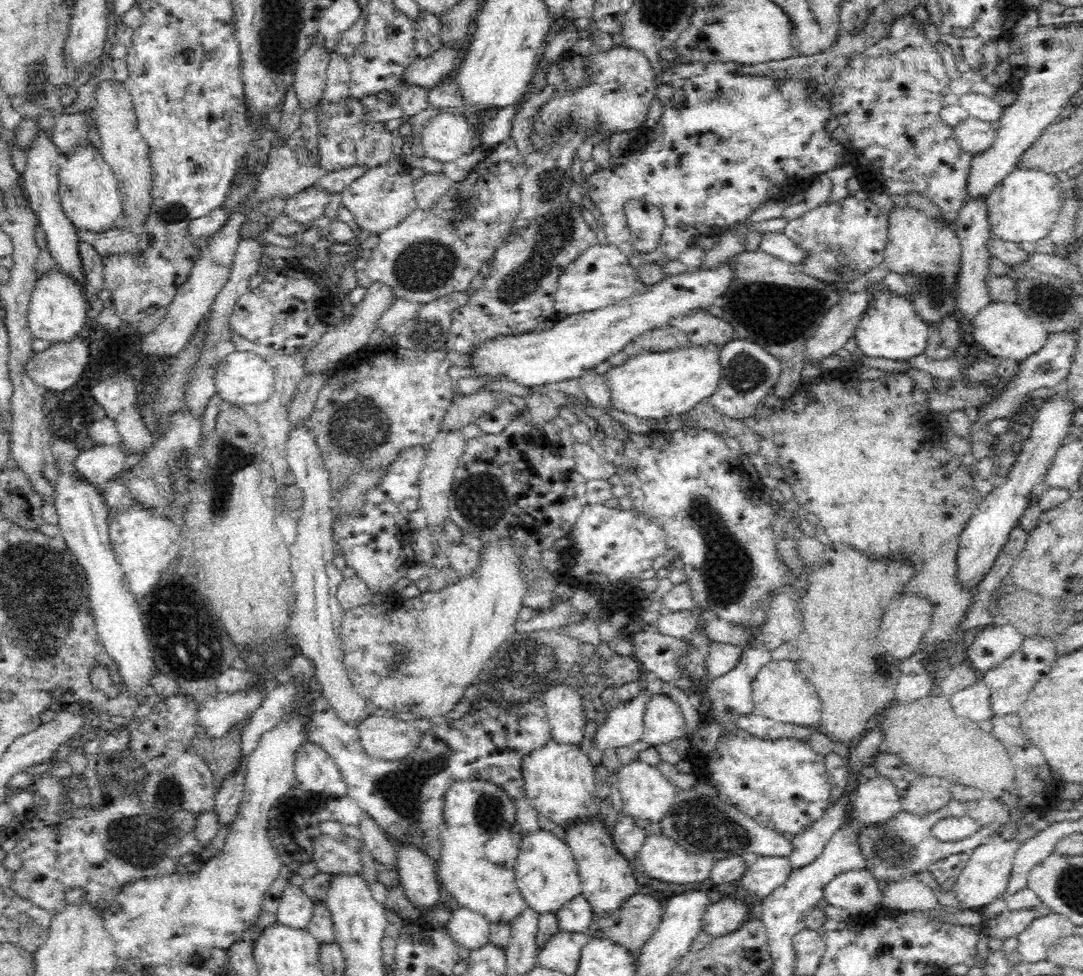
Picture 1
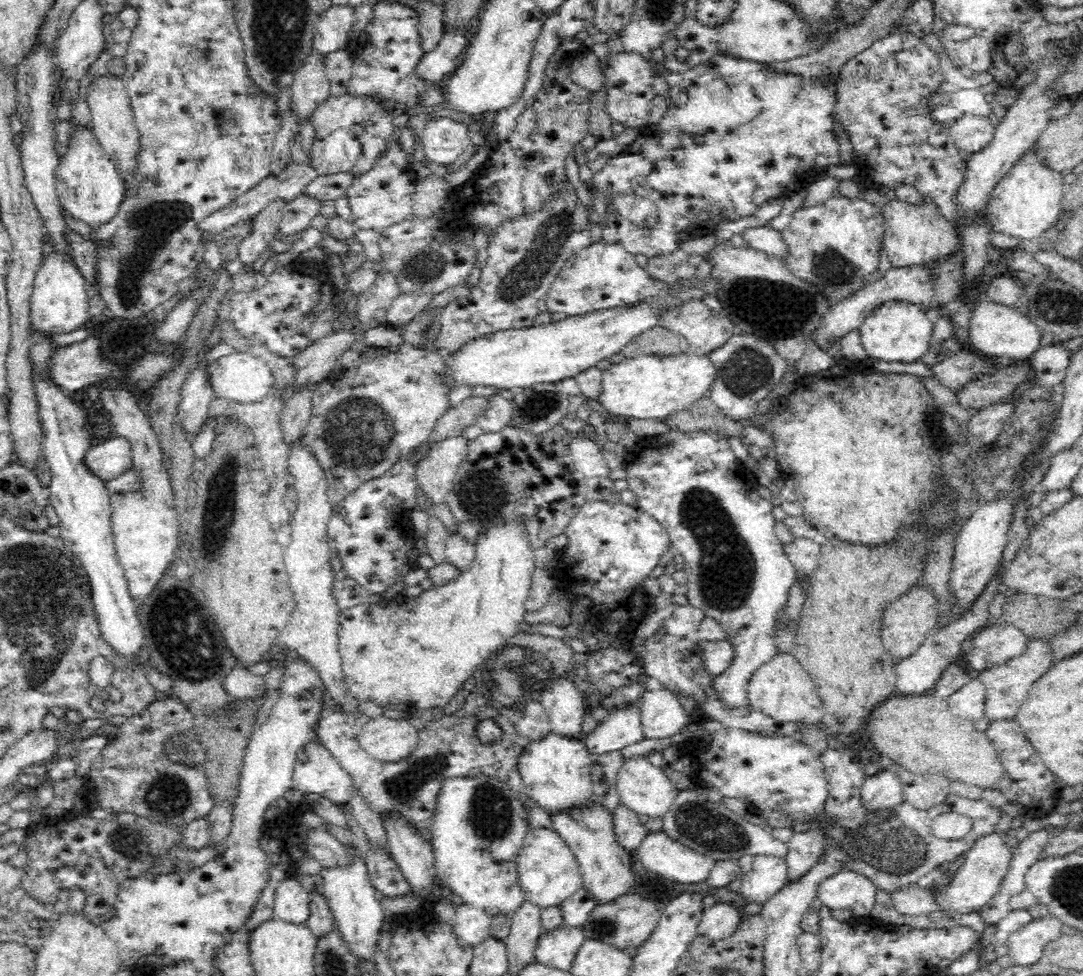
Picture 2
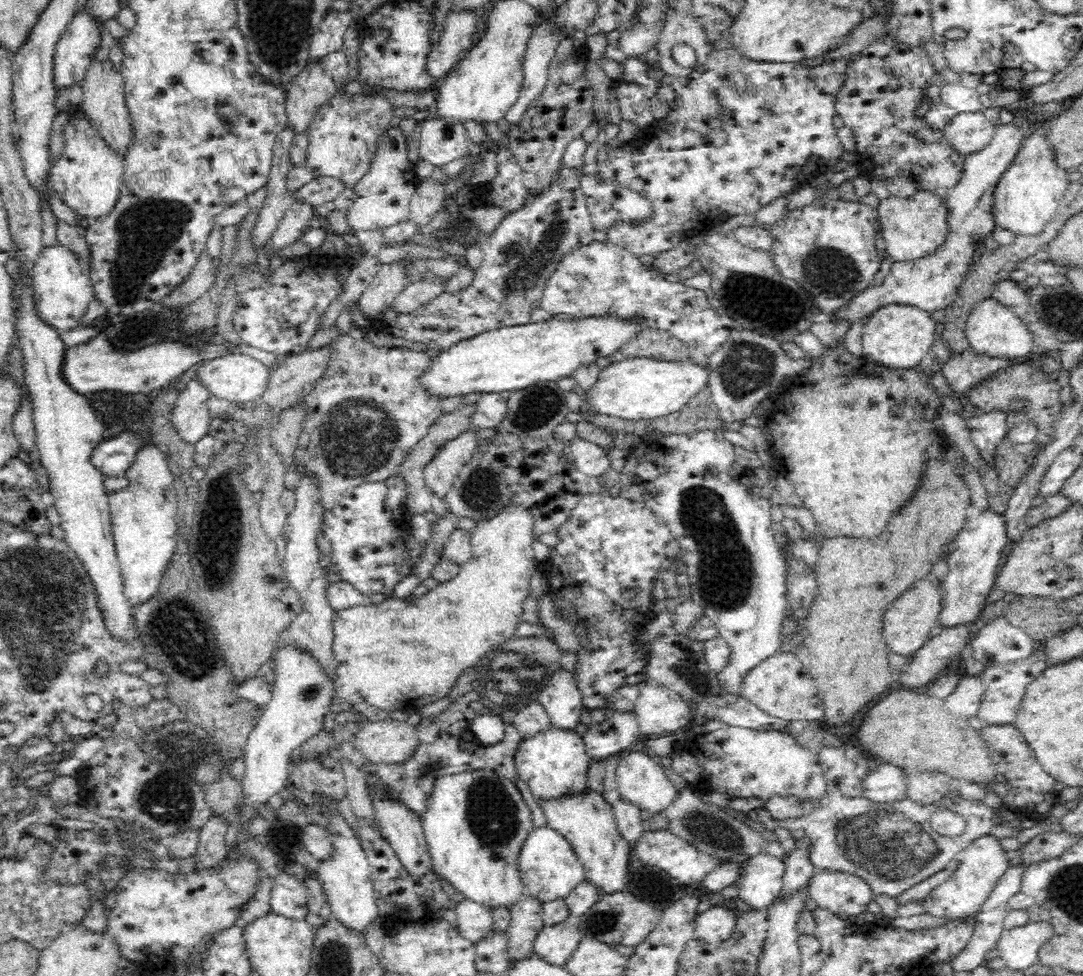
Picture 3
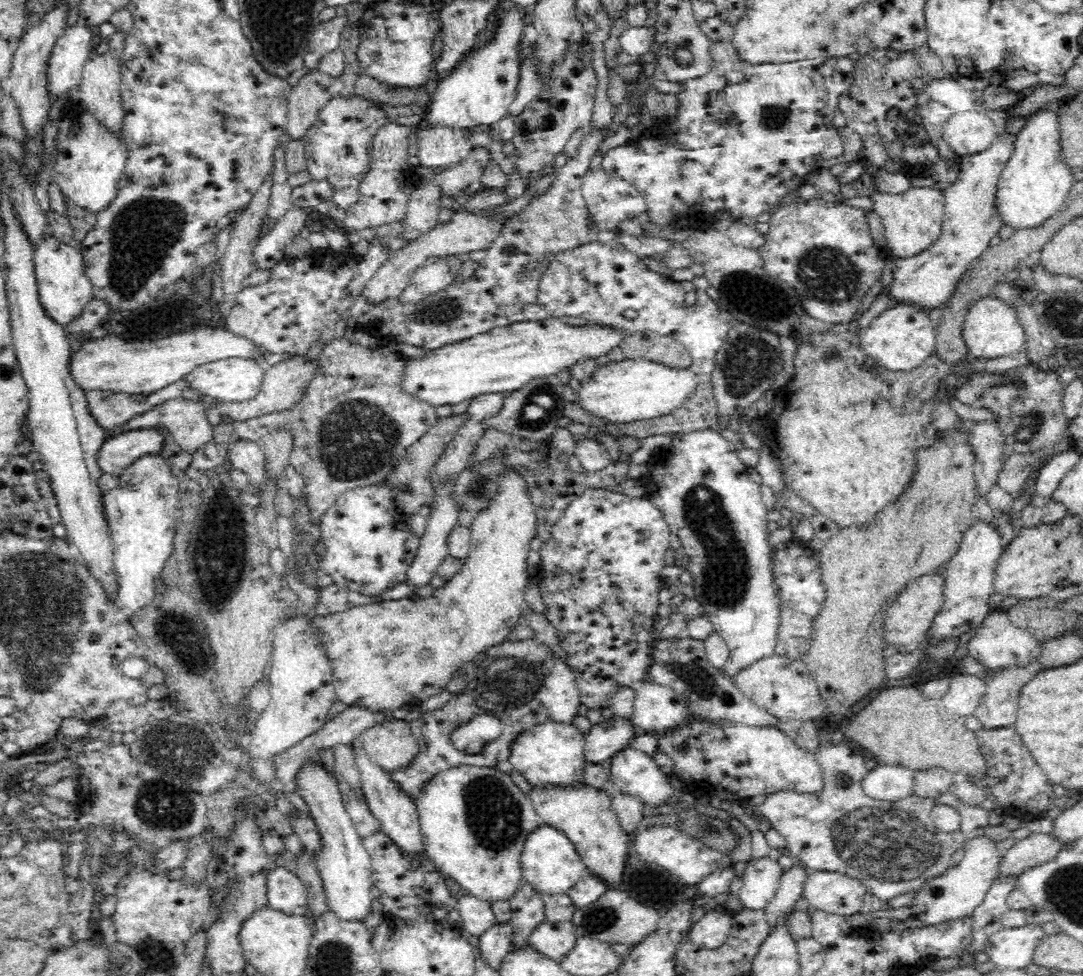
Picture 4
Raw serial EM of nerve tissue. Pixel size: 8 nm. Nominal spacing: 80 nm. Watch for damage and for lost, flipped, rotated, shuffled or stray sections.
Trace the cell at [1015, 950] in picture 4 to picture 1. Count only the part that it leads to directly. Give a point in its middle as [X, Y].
[1033, 945]

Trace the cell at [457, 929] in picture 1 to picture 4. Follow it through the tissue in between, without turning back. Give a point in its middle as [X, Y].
[477, 915]

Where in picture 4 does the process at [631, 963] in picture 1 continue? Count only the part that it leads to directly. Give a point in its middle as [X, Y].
[590, 958]

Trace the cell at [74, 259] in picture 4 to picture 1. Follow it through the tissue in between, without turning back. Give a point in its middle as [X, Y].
[57, 310]

